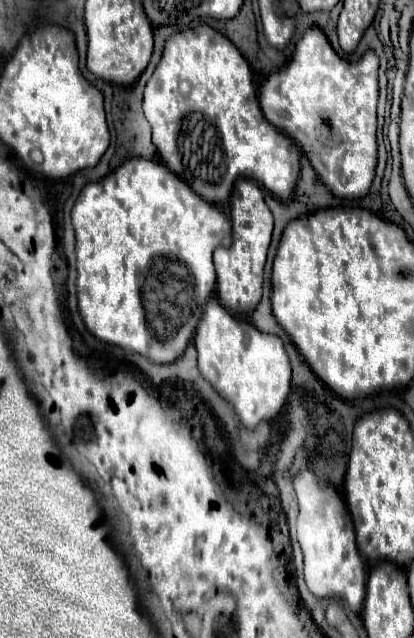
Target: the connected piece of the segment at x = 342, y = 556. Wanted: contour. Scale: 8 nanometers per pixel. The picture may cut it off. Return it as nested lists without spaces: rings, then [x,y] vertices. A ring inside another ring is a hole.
[[[303,471],[293,479],[293,487],[299,499],[297,539],[305,557],[305,581],[315,597],[341,597],[351,611],[359,613],[365,597],[365,561],[355,545],[355,531],[351,515],[335,489],[321,487],[315,481],[315,473]]]

